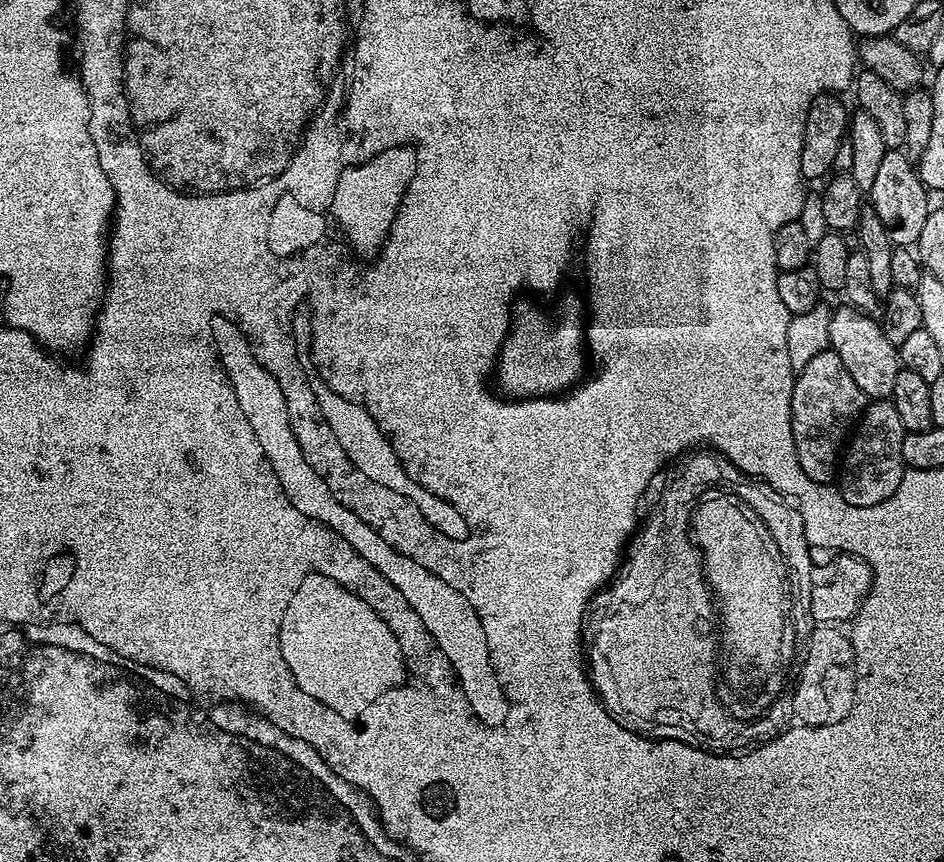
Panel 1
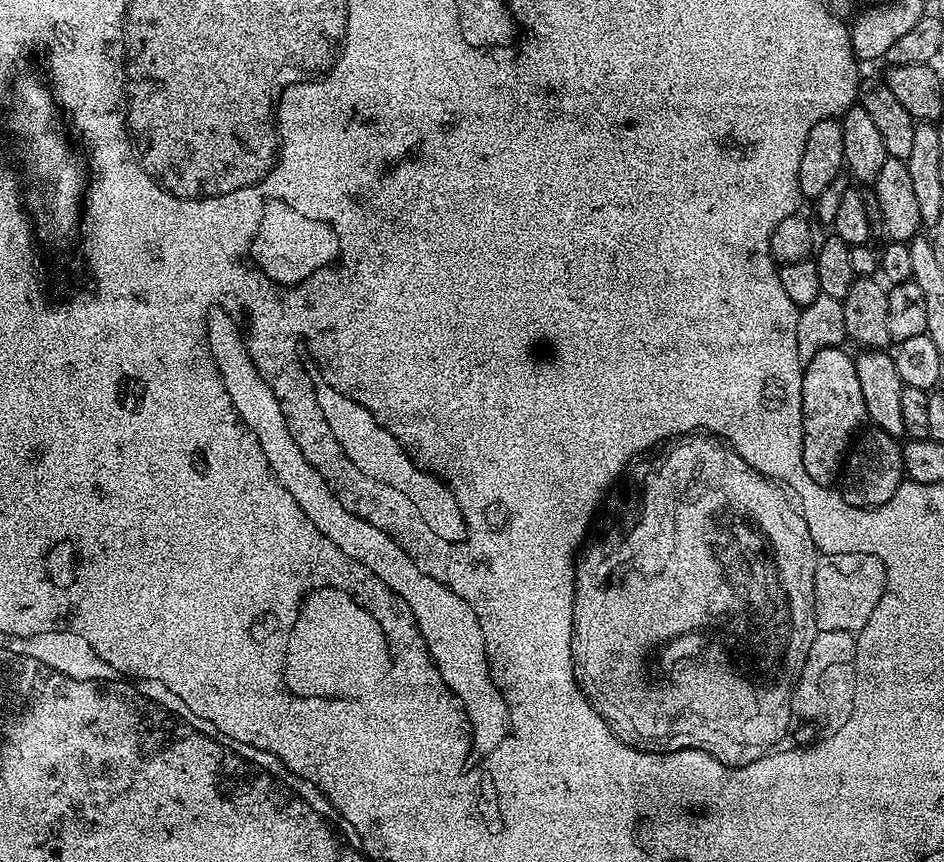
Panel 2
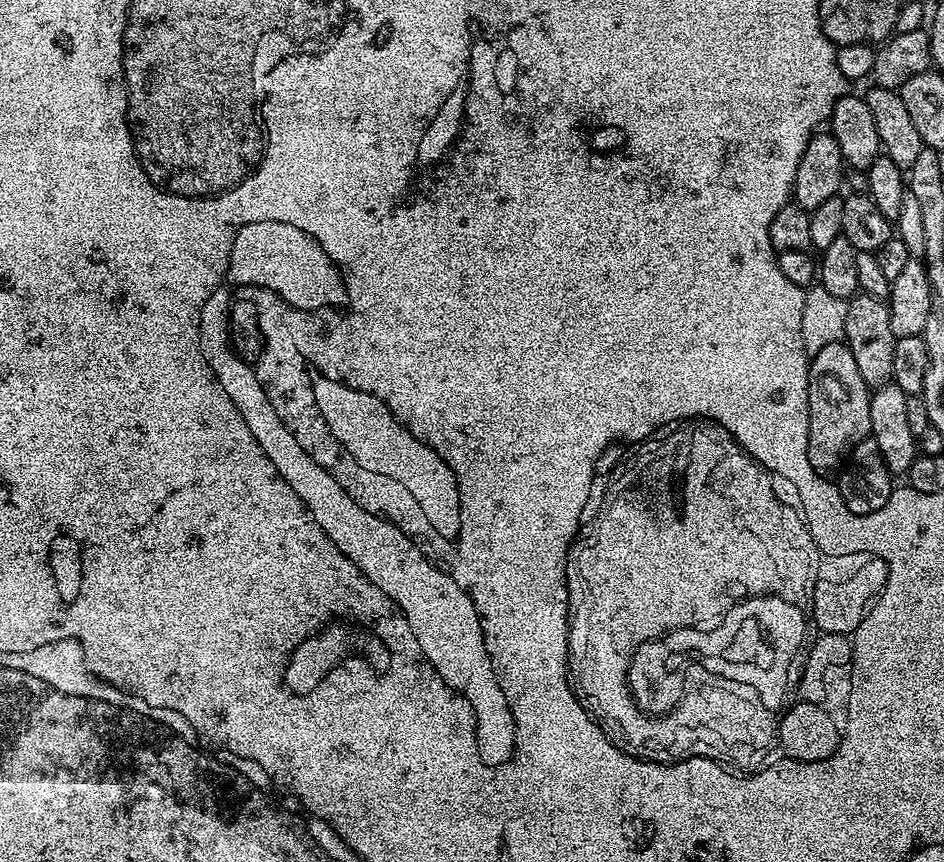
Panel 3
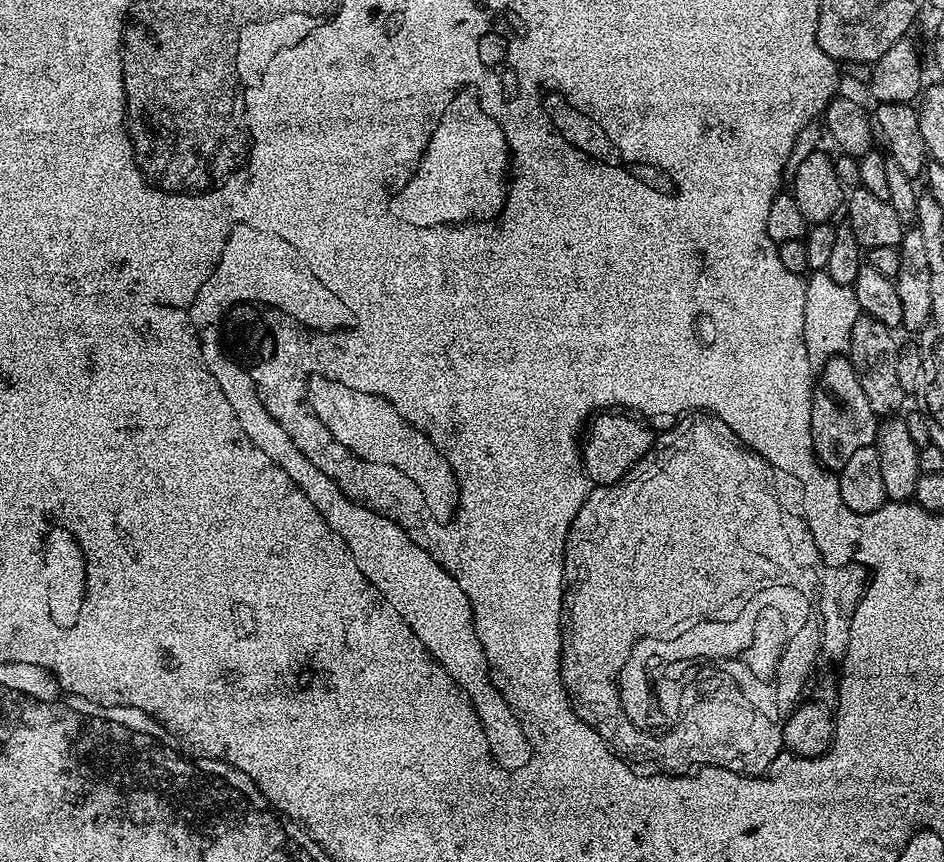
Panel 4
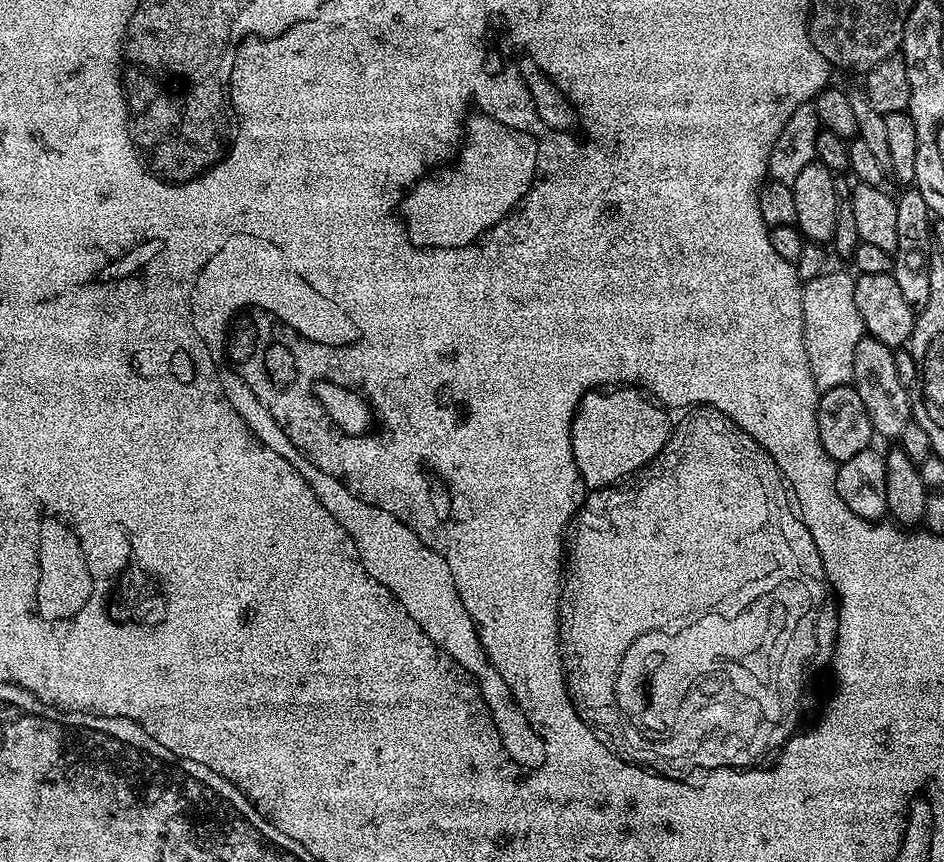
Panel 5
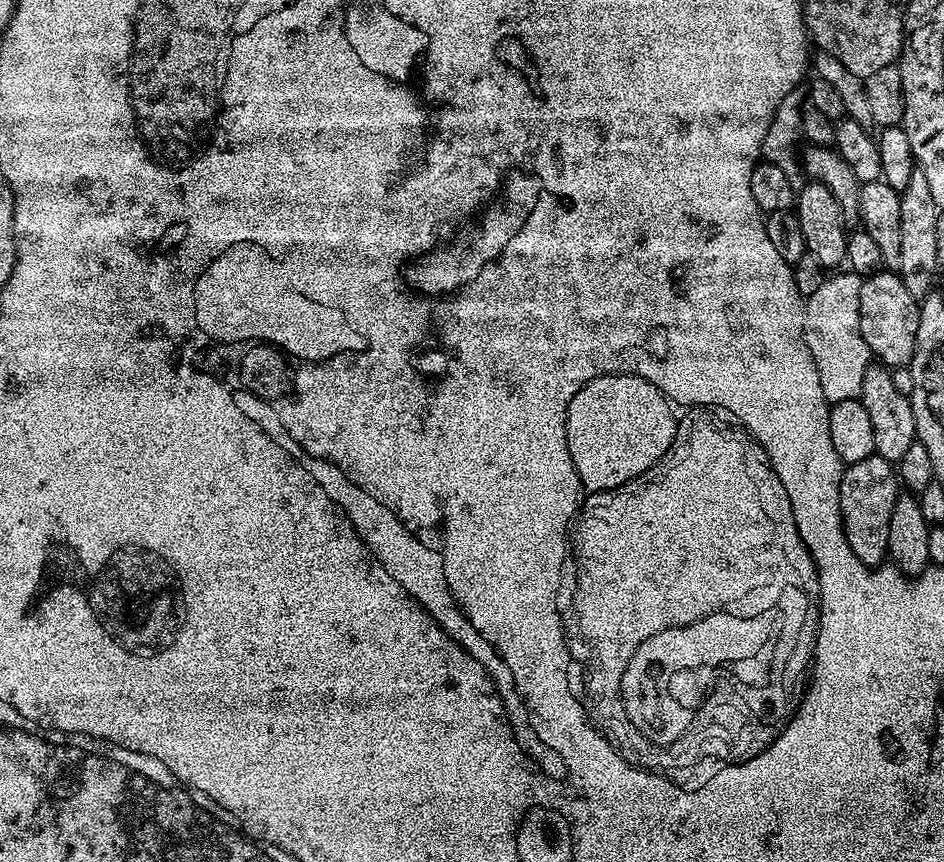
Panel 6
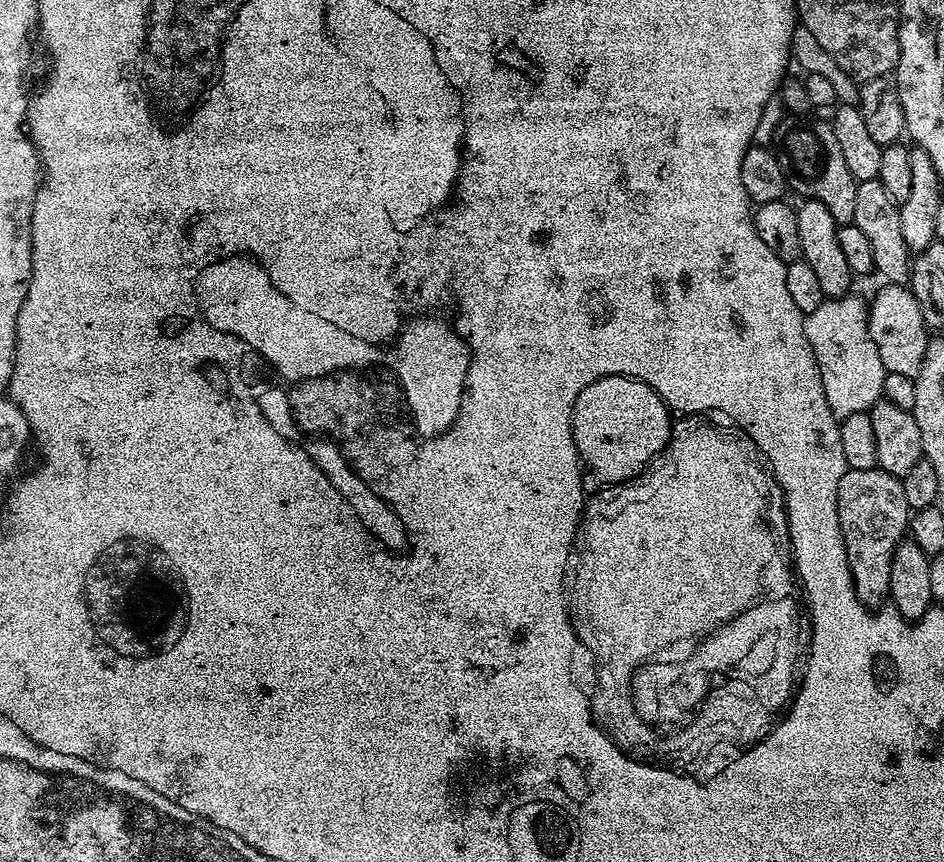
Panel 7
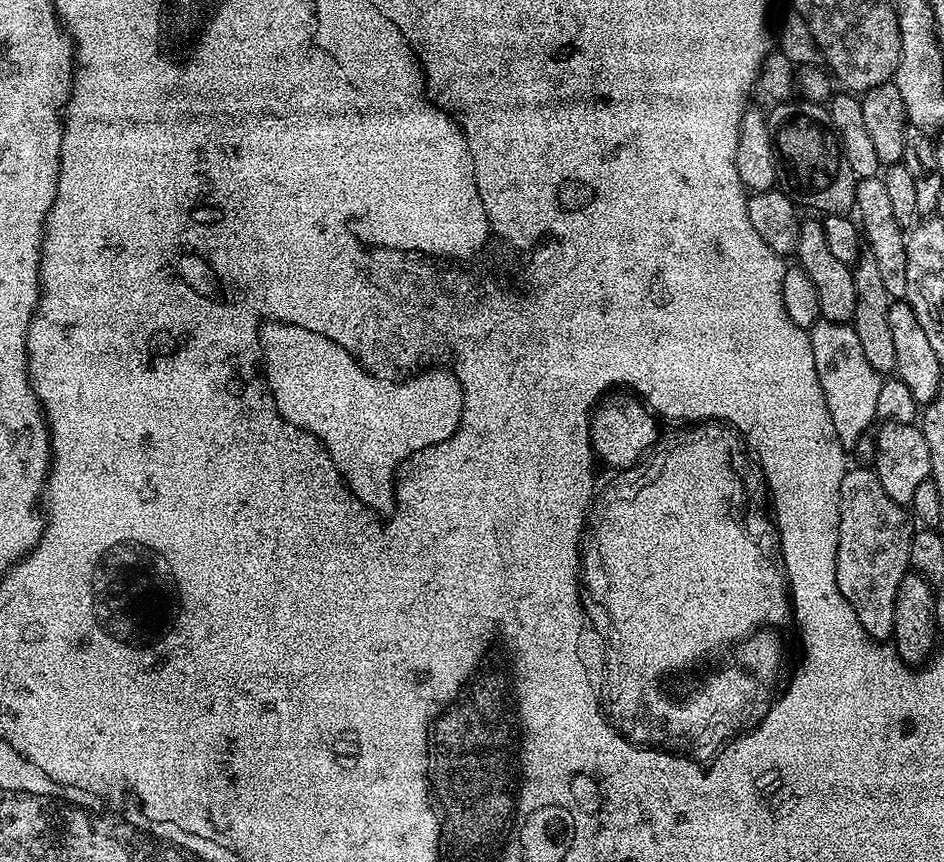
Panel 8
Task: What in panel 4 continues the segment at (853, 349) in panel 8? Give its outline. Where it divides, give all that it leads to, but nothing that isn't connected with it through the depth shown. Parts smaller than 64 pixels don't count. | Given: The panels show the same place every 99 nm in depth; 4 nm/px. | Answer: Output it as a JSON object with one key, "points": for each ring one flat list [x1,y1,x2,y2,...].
{"points":[[831,223,814,224,809,227,808,234,803,239,809,269,820,268,820,272,814,273,815,271,813,271,807,277,804,286,806,290,804,341,806,342,806,354,810,358,813,369,816,370,819,370,830,358,847,353,855,320,862,314,852,286,842,282,834,282,834,278,830,278,827,271,824,271,830,262,835,233,836,228]]}

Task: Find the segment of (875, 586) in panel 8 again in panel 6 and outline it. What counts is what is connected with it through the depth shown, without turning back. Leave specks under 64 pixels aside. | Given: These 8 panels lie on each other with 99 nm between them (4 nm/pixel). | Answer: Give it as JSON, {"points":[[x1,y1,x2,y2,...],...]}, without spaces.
{"points":[[877,454,862,458,862,462,847,465,840,473,840,517,844,519,844,533,860,561,880,566,888,555,890,514,894,514,897,496,902,488,893,461]]}

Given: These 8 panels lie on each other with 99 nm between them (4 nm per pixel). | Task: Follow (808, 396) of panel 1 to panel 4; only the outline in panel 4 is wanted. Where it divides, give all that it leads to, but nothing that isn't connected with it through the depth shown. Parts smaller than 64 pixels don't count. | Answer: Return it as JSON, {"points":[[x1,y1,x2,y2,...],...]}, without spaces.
{"points":[[847,355,830,358,818,370,812,390,812,445,816,459,829,470,838,470,862,446,873,446,876,443,876,425,878,416,870,408,869,399,858,382,858,374]]}

